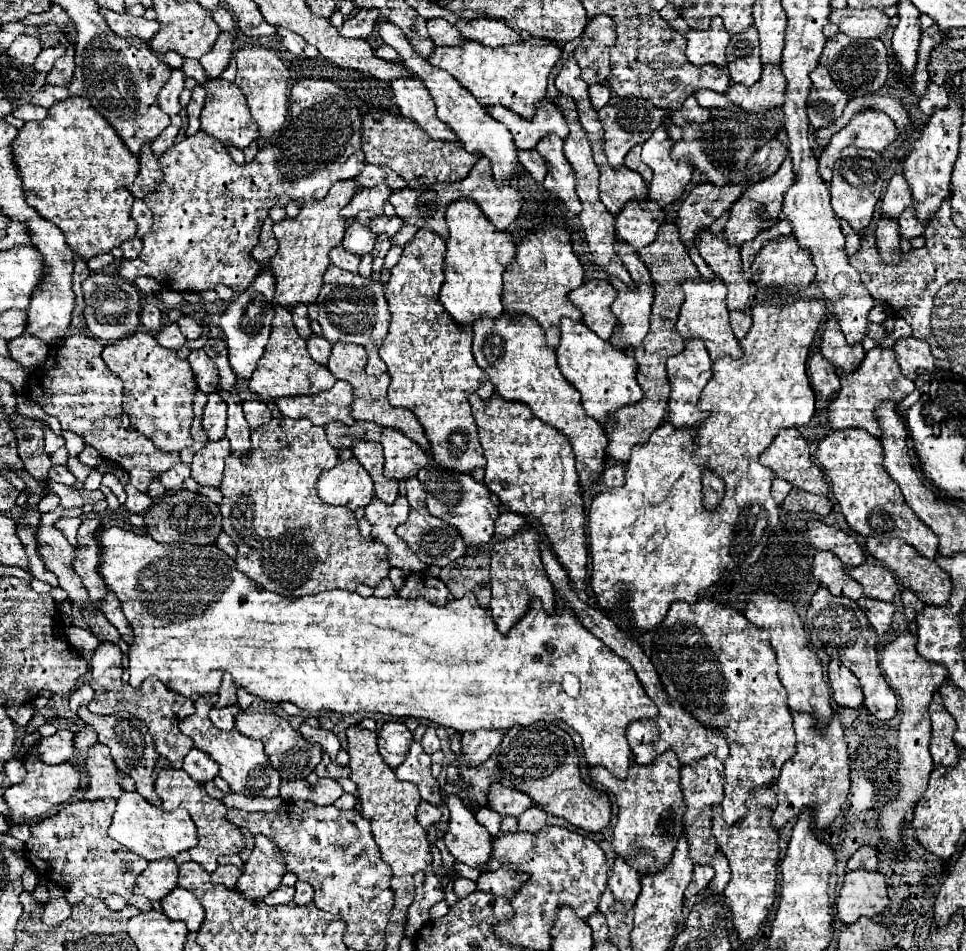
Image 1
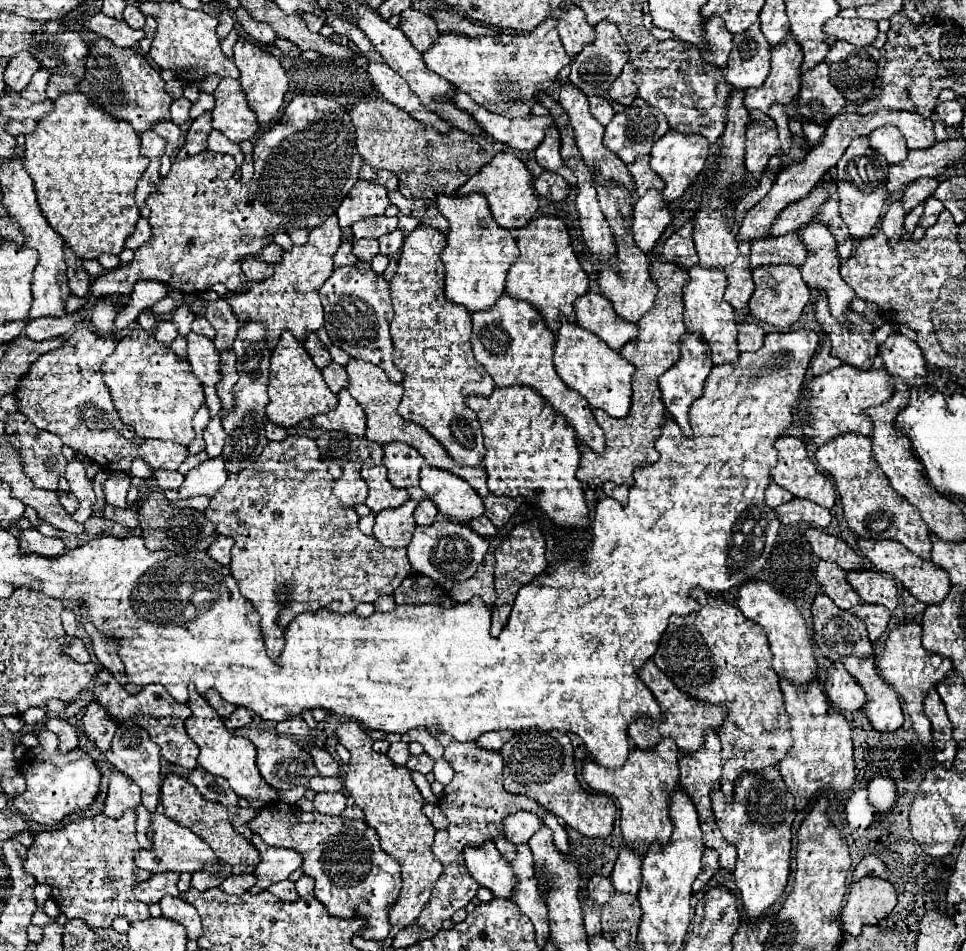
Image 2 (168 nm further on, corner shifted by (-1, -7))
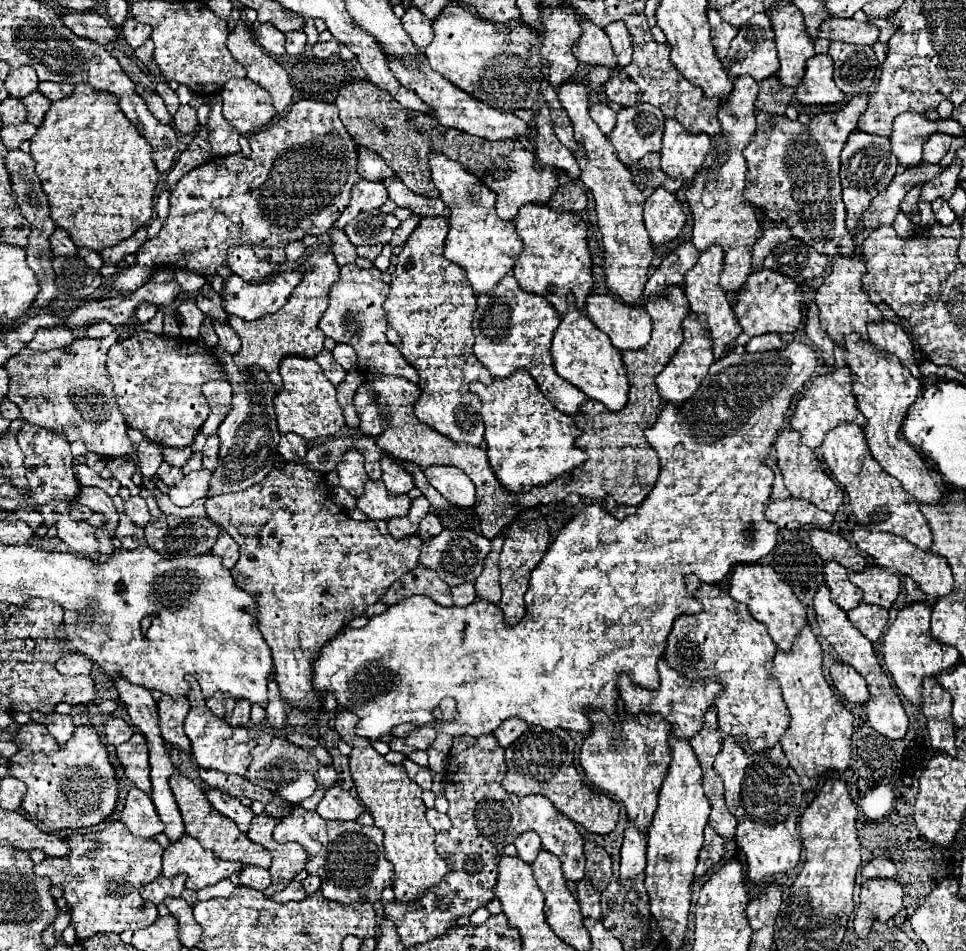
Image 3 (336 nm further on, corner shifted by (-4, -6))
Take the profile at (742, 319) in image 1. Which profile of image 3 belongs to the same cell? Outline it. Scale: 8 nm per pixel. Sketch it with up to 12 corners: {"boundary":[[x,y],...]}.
{"boundary":[[761,334],[749,340],[747,352],[781,350],[779,334]]}

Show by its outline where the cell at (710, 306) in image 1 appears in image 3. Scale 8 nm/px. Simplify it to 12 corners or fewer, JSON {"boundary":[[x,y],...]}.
{"boundary":[[721,246],[685,274],[693,312],[707,314],[715,358],[741,334],[719,286]]}

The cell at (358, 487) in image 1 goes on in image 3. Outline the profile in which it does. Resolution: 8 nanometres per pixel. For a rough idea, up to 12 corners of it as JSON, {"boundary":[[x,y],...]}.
{"boundary":[[349,448],[337,474],[351,496],[359,498],[369,480],[363,454]]}

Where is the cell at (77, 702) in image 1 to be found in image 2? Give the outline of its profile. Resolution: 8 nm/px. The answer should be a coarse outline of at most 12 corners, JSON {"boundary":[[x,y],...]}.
{"boundary":[[96,701],[82,717],[84,735],[102,753],[114,737],[116,723]]}

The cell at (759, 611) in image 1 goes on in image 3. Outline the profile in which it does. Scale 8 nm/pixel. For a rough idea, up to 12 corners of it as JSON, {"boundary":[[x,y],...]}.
{"boundary":[[735,566],[729,594],[789,650],[805,608],[771,566]]}

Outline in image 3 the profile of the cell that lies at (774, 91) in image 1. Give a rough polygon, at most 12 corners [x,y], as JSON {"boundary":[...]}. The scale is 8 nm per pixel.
{"boundary":[[793,2],[767,12],[775,30],[779,82],[801,84],[815,54]]}

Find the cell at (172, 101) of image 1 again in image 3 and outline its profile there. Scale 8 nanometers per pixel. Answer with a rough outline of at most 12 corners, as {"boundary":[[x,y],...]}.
{"boundary":[[179,106],[173,116],[175,128],[183,134],[197,130],[197,112],[191,106]]}

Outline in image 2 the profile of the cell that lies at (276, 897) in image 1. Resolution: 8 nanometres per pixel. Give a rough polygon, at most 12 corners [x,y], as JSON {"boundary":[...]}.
{"boundary":[[294,881],[270,885],[268,891],[282,901],[298,901]]}

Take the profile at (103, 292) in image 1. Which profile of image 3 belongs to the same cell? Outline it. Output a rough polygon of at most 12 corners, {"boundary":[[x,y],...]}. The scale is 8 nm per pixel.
{"boundary":[[97,322],[85,330],[85,338],[105,338],[111,324]]}

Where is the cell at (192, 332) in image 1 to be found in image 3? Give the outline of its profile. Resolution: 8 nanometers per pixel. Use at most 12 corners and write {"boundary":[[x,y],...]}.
{"boundary":[[205,384],[203,394],[211,414],[201,426],[205,436],[217,432],[231,408],[231,384]]}

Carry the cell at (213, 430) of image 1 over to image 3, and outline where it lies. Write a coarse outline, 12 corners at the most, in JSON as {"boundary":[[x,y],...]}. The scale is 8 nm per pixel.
{"boundary":[[209,436],[203,446],[203,468],[211,470],[217,464],[219,440]]}

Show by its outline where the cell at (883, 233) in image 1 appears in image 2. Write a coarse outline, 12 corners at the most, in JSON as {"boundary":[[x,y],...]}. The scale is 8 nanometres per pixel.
{"boundary":[[900,201],[888,205],[880,229],[890,245],[902,237],[904,213]]}

